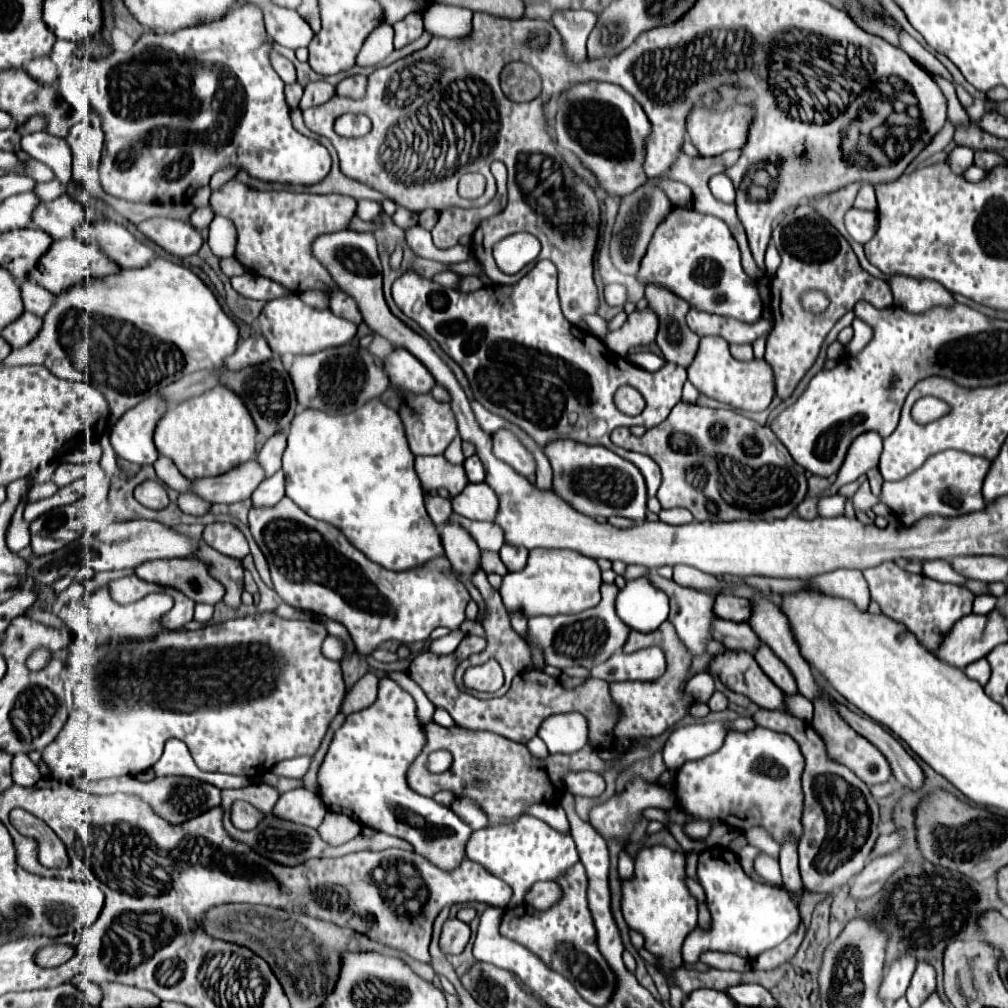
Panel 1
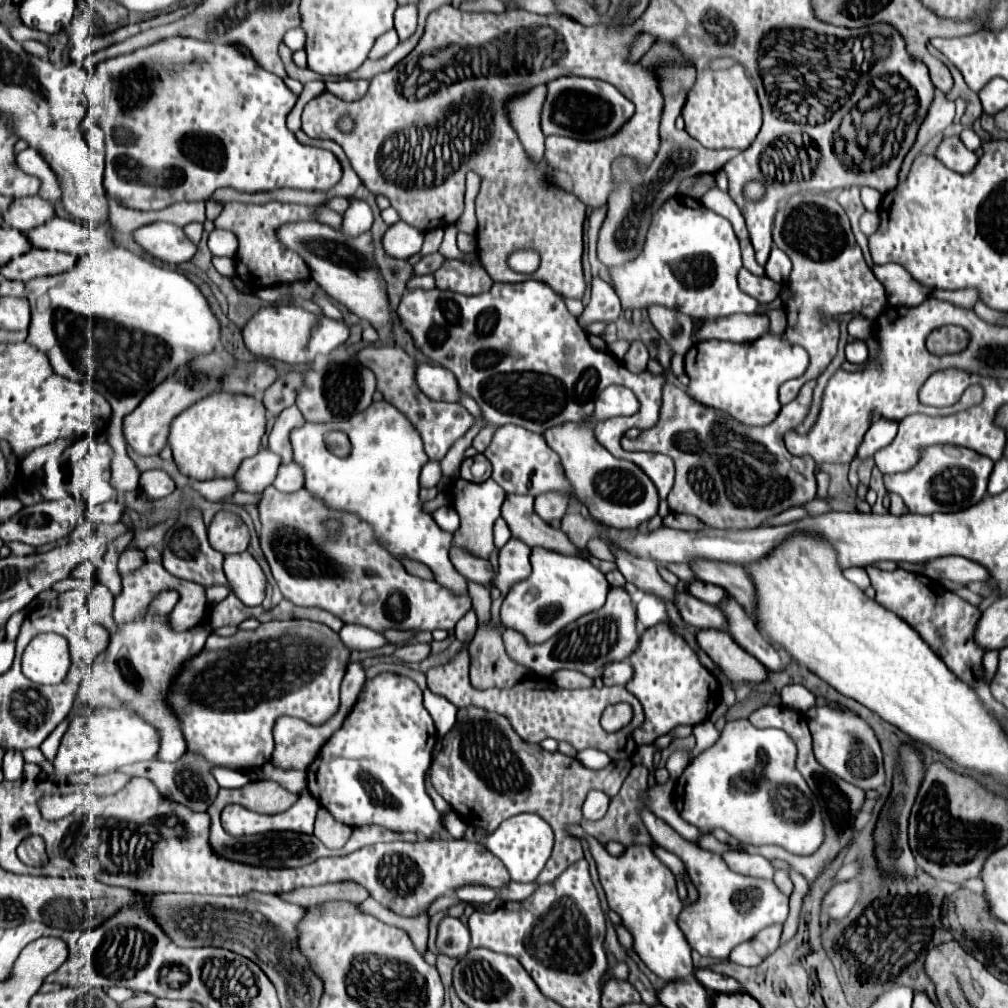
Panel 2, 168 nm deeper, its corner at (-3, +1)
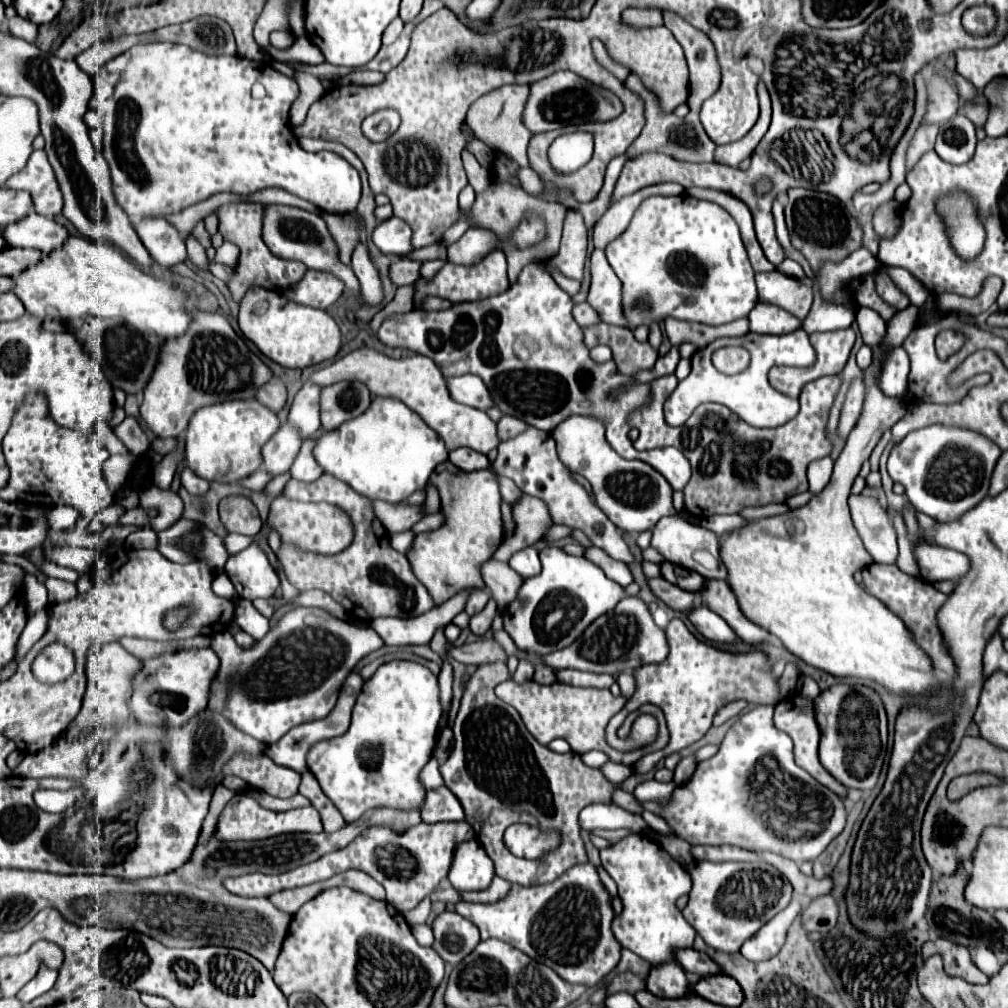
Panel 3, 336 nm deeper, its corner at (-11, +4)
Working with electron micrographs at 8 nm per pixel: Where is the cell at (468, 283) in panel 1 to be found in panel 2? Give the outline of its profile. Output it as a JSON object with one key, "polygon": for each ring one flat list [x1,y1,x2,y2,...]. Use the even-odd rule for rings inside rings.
{"polygon":[[477,258,473,262,445,260,443,266,433,276,435,276,435,286,439,290,451,290,467,296,487,292,493,286,491,276]]}

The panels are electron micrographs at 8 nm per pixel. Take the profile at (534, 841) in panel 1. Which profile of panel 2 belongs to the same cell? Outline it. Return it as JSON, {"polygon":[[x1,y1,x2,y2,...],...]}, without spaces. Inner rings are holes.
{"polygon":[[535,814,513,816,513,818,505,820,493,834,485,834,483,830,469,828,465,832,465,838,479,842,489,852,493,852,507,866,509,876,515,882,535,882,535,878,543,870,543,866,549,860,551,850,553,850,553,830,541,816,535,816]]}

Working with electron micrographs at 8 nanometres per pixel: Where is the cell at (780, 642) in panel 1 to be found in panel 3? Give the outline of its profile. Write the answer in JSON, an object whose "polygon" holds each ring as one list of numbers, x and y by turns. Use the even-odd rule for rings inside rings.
{"polygon":[[681,513,677,515,671,515,671,517,663,517,655,529,653,529,653,539,651,539,651,545,671,563,675,565,681,565,685,569,691,569,691,571,697,571,701,573,703,577,707,579,727,579,727,567,723,565,721,561,721,555,719,555,719,537,705,529,705,527,697,527,697,525,691,525]]}

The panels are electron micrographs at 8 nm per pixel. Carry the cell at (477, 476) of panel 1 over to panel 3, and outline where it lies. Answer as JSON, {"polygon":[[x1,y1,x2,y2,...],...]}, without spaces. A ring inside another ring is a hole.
{"polygon":[[461,447,457,451,451,451,449,461,453,465,457,465,459,469,463,469,463,471,479,471,479,469,489,469,491,467,487,455,471,451,471,449,465,449,465,447]]}

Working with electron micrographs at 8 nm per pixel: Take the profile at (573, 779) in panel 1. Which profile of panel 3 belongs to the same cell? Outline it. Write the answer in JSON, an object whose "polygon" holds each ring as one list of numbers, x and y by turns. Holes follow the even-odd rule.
{"polygon":[[591,803,581,811,579,817,581,829,593,831,593,829,621,829,627,827,635,833,643,833,645,821,639,815,631,815,629,811,623,811,615,803]]}

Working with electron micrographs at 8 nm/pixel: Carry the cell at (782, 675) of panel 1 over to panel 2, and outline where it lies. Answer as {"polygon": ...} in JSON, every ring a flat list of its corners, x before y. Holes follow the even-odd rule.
{"polygon":[[725,596,719,604,723,616,727,618,727,628,733,640,747,650,751,656,755,656,765,668,777,672,783,670,783,660,781,654,773,648,771,642,767,642,761,632,757,630,755,622,747,616,747,612,735,602,735,598]]}

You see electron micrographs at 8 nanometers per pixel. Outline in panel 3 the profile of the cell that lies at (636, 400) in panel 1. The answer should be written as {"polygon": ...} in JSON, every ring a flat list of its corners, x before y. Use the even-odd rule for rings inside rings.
{"polygon":[[567,417,551,437,557,443,561,461,571,467,573,473,583,475,591,487,597,507,625,533,641,533,653,529,661,517,675,515,671,503,671,487,667,481,643,461,627,461,619,457,605,439,605,423,597,417]]}

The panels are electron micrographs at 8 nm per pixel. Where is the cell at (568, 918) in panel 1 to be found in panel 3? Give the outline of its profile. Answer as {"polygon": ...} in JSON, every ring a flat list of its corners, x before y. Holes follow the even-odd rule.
{"polygon":[[591,863,575,865,563,877,547,885,533,885,533,887,515,885,511,889,511,895,507,895,503,901,497,903,481,905,481,903,461,901,455,905,455,911,467,917,471,923,475,923,483,939,495,937,517,947,531,959,555,969,555,973,571,985,585,985,585,987,599,985,617,967,621,959,621,945,611,931,611,923,615,917,611,907,611,897,603,887,597,869]]}

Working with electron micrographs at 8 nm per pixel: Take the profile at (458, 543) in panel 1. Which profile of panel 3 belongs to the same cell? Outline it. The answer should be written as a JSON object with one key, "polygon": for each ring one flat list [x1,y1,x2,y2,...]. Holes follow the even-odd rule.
{"polygon":[[489,559,481,565,481,575,487,587,491,589,491,595,497,601,499,609,507,607,515,599,517,589,523,583,523,579,507,563,495,559]]}

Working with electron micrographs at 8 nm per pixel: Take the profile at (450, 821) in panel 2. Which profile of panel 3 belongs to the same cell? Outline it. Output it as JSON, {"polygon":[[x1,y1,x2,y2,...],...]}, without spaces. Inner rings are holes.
{"polygon":[[447,787,427,791,427,799,421,809,421,817,425,823,465,821,463,807,461,807,459,799,455,799,455,795]]}

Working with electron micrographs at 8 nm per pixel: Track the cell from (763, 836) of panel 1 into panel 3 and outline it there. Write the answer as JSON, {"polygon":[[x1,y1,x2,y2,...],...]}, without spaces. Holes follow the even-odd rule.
{"polygon":[[795,895,783,911,779,911,759,933,755,933,751,939,747,939,747,943,743,943,741,955,749,961,767,961,773,955,777,955,799,911,801,911,801,899]]}

